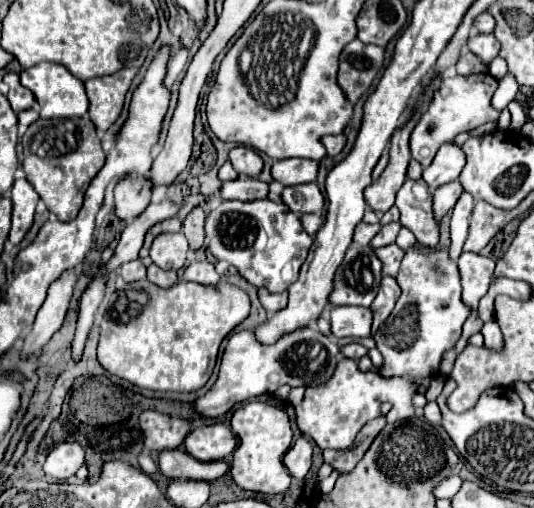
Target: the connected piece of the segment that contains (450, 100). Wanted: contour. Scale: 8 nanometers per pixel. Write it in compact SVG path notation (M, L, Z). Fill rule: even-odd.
M474 74L474 76L452 76L444 78L440 88L434 92L434 100L430 108L420 116L412 136L410 136L410 150L412 158L418 160L422 166L428 166L436 154L436 150L454 140L460 132L470 132L486 122L496 122L498 112L490 106L490 98L496 90L498 82L490 74Z

